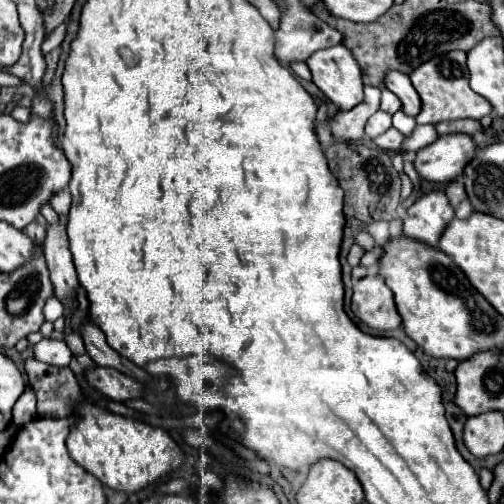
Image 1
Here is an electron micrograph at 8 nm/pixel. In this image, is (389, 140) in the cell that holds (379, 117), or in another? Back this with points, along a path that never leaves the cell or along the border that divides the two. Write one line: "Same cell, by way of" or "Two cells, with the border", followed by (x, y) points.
Two cells, with the border (370, 141), (373, 138), (380, 136), (383, 132), (386, 132), (387, 130), (389, 130), (389, 128), (392, 127)

